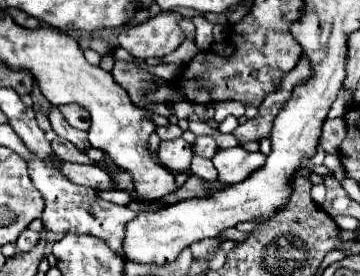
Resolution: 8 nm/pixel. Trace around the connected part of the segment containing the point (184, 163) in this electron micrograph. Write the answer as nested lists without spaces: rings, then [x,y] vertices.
[[[176,138],[170,142],[160,142],[158,160],[172,172],[188,172],[190,170],[192,148],[184,138]]]

